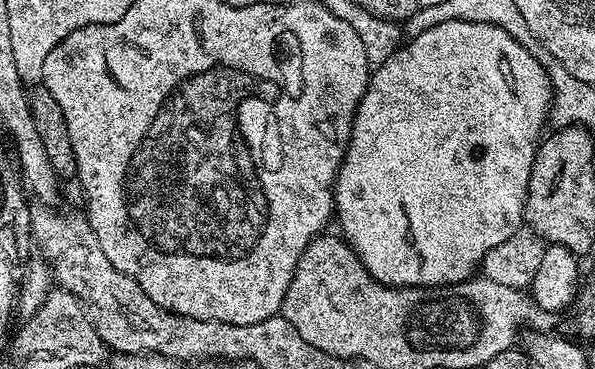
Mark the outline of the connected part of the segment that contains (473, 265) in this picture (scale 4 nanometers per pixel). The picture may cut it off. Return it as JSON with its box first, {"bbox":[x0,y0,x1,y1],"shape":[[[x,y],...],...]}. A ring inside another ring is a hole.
{"bbox":[334,20,551,288],"shape":[[[454,20],[441,22],[441,26],[432,26],[425,30],[425,34],[411,36],[372,71],[365,94],[355,111],[347,153],[339,173],[335,175],[334,215],[337,224],[339,220],[338,231],[342,239],[359,255],[365,270],[369,270],[377,282],[388,284],[391,288],[440,288],[443,284],[459,284],[472,279],[482,265],[485,254],[489,254],[493,246],[505,242],[505,238],[513,238],[513,234],[524,227],[523,211],[529,190],[529,174],[545,132],[543,123],[548,123],[550,111],[551,83],[546,70],[530,50],[521,46],[513,34],[501,30],[501,26],[489,22]]]}

